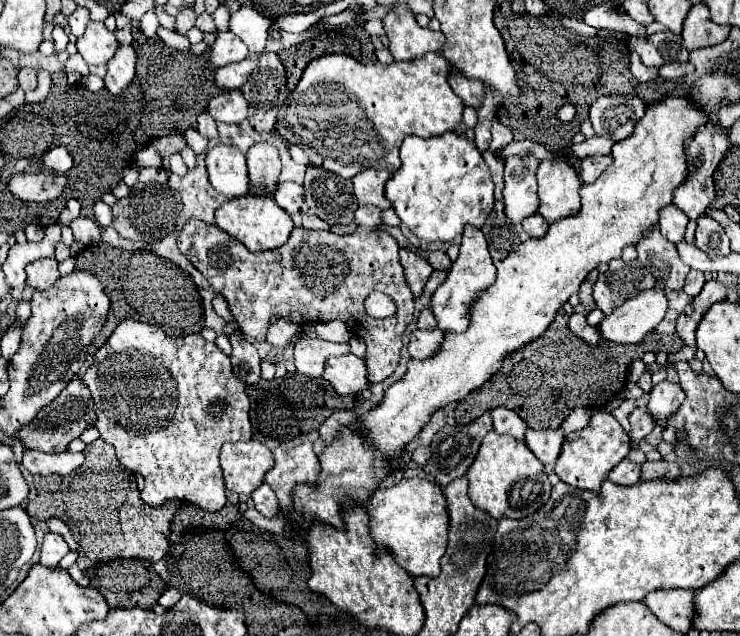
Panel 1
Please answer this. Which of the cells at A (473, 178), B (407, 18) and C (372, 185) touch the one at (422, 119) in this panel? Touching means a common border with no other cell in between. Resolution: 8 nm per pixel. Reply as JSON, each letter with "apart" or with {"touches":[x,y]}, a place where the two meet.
{"A":{"touches":[420,137]},"B":{"touches":[417,57]},"C":{"touches":[373,168]}}

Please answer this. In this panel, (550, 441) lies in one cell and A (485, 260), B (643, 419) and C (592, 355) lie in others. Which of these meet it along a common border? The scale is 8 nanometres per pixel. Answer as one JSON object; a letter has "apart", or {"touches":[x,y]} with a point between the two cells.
{"A":"apart","B":"apart","C":{"touches":[543,429]}}

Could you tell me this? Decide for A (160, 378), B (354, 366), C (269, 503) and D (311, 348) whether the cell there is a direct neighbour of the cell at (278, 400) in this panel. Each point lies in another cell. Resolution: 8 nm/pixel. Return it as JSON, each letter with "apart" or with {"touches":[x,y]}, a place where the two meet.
{"A":{"touches":[248,396]},"B":{"touches":[337,392]},"C":"apart","D":{"touches":[305,374]}}

